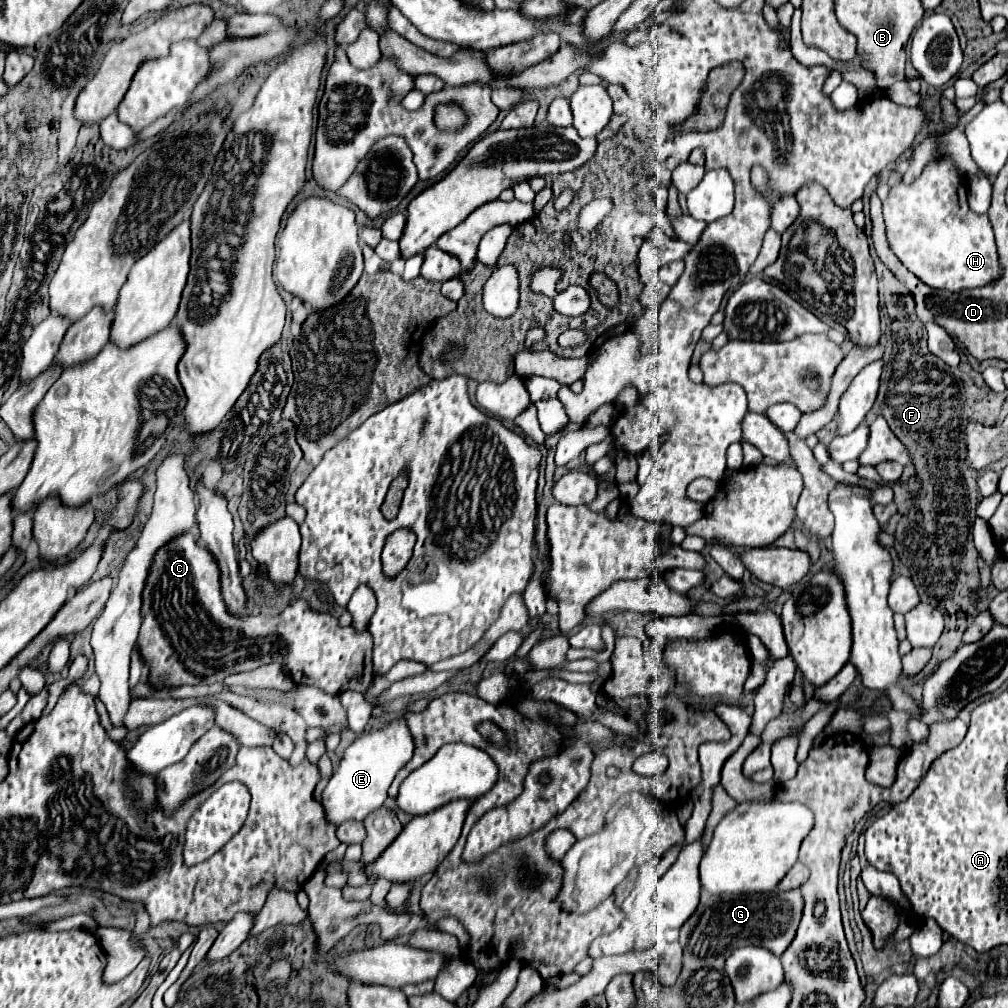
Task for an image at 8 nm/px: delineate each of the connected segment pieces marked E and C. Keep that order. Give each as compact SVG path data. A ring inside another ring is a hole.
M401 716L393 718L379 730L359 734L357 740L345 750L339 768L323 790L323 806L327 820L331 820L335 826L345 820L365 820L373 810L383 806L395 774L413 758L413 752L415 742L405 718Z
M191 534L175 538L175 542L169 542L163 550L159 550L159 554L155 554L155 562L143 590L143 624L137 646L149 664L149 680L165 686L213 684L221 682L229 674L253 670L271 662L281 662L295 684L313 684L327 692L363 692L373 680L371 634L367 630L363 634L355 634L349 628L341 628L337 618L327 612L311 610L301 598L295 598L281 614L273 618L231 618L219 596L219 570L215 560L211 558L209 550L199 548Z

